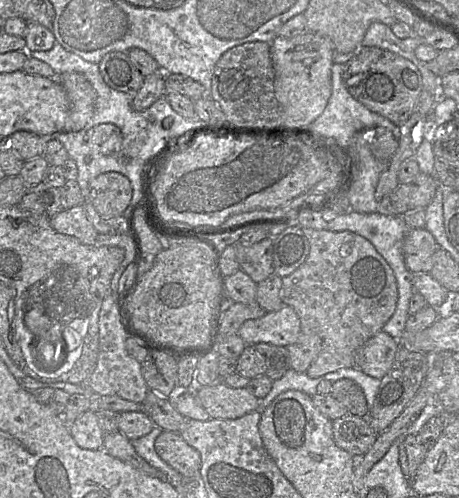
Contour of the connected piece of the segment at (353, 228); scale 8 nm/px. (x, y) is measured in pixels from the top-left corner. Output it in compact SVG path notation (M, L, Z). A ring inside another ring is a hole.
M350 210L347 213L341 213L339 215L329 215L328 216L328 226L327 229L332 232L341 232L341 231L351 231L353 233L359 234L364 238L368 239L376 248L376 250L383 256L383 258L387 261L389 266L394 272L396 282L397 282L397 289L398 289L398 300L394 314L392 317L385 323L383 326L382 331L389 334L391 337L401 340L405 333L405 324L408 318L408 307L409 302L412 296L415 293L415 289L413 287L412 278L413 275L408 268L406 267L404 256L402 253L402 244L406 233L409 229L422 229L422 228L409 228L408 225L405 223L403 218L400 215L383 215L378 212L373 213L360 213L354 210Z

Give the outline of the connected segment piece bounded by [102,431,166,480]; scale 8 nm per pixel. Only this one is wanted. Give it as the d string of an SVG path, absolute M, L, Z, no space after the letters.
M120 431L104 434L102 449L150 477L166 480L166 474L140 457L132 446L131 441Z

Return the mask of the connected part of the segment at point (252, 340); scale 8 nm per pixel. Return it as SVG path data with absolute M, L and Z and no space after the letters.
M282 304L276 311L245 321L239 328L238 335L248 346L268 343L288 347L295 344L301 335L301 322L291 306Z

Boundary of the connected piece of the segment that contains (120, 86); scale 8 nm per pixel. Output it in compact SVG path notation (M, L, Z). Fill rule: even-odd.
M114 51L98 63L104 82L114 90L135 95L142 87L144 76L134 66L127 52Z

